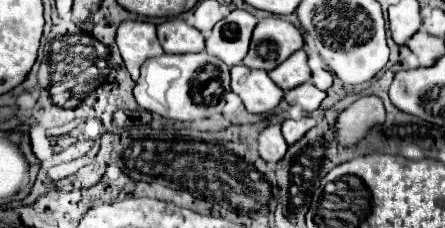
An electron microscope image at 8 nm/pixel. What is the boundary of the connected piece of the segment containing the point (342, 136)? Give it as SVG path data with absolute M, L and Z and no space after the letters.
M376 95L360 97L338 115L334 125L336 143L342 147L354 147L366 139L370 129L382 125L384 119L386 111L380 97Z

